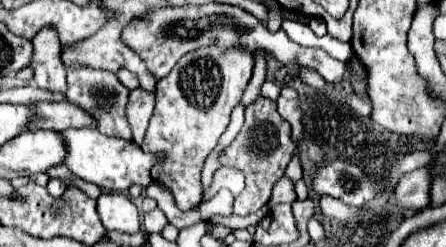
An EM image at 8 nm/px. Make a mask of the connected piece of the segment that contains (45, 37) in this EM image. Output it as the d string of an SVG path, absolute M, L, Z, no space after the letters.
M41 30L33 38L33 72L33 82L39 88L65 94L65 66L61 62L61 48L55 30Z

